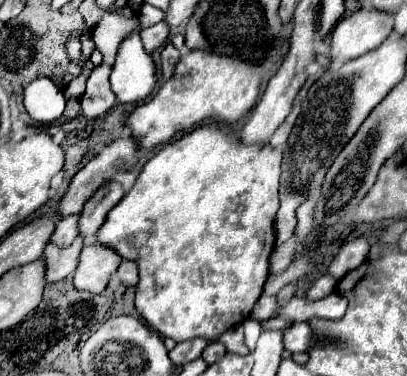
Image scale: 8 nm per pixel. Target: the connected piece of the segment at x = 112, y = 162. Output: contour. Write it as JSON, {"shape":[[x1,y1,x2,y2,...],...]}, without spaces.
{"shape":[[132,138,116,140,106,146,98,156,94,156,70,182,68,192,56,206,60,218,80,214,84,202,100,188,100,184,108,182,116,172,130,170,138,160,138,146]]}

